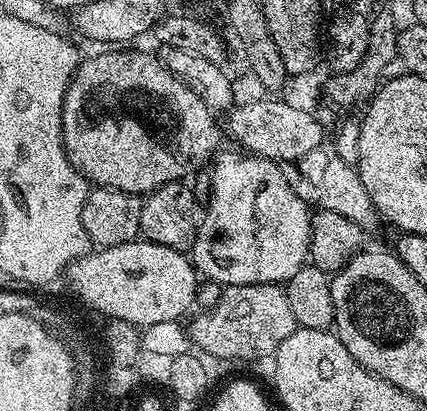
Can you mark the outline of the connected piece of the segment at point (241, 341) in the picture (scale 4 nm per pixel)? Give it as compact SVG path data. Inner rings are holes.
M230 285L221 288L212 308L195 315L192 326L188 325L186 329L191 344L201 354L209 358L221 357L224 361L248 361L251 357L275 354L278 346L298 328L285 290L280 285Z

